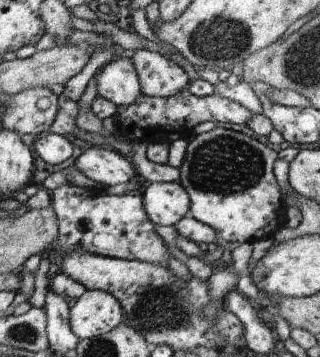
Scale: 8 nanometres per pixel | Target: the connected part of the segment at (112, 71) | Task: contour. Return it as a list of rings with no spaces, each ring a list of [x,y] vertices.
[[[130,55],[117,56],[101,67],[96,74],[98,96],[125,107],[133,104],[142,94],[137,71]]]

